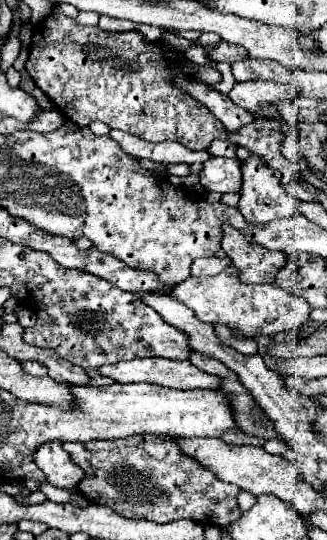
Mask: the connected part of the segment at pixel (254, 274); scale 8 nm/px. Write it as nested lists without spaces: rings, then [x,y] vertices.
[[[224,222],[222,230],[224,230],[222,250],[240,270],[240,282],[244,284],[274,282],[278,270],[286,264],[286,254],[260,248],[260,244],[250,244],[246,236],[234,226],[228,226],[228,222]]]

